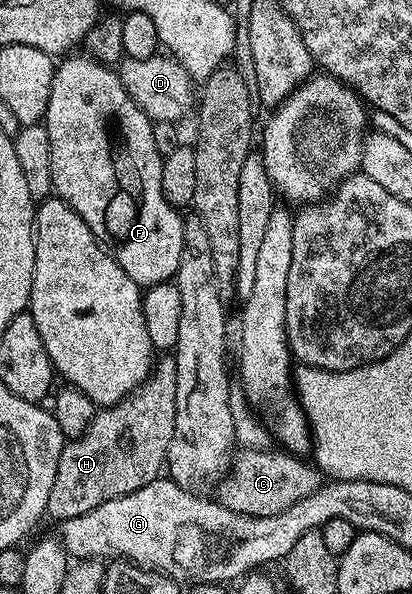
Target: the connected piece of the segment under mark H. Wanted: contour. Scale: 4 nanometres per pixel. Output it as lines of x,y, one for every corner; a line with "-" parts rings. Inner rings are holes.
168,354
165,360
157,359
154,364
154,371
142,381
134,391
129,392
123,400
117,404
109,404
101,407
95,418
88,423
88,428
78,437
77,440
68,440
64,445
62,454
58,458
58,474
54,474
54,486
50,486
50,498
48,499
49,517
53,516
56,522
78,518
78,514
86,514
86,510
94,510
94,506
102,506
102,502
110,502
110,498
118,498
154,482
161,475
168,459
168,447
170,438
174,438
174,414
176,413
176,358
175,355

